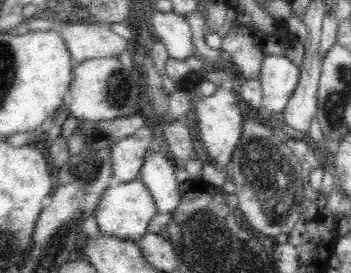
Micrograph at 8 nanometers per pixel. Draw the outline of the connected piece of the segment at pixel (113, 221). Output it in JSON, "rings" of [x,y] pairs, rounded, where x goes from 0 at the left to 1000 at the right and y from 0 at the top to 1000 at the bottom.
{"rings":[[[393,652],[370,667],[325,667],[302,689],[279,740],[271,784],[285,857],[387,883],[419,857],[422,821],[447,784],[447,766],[422,685]]]}

